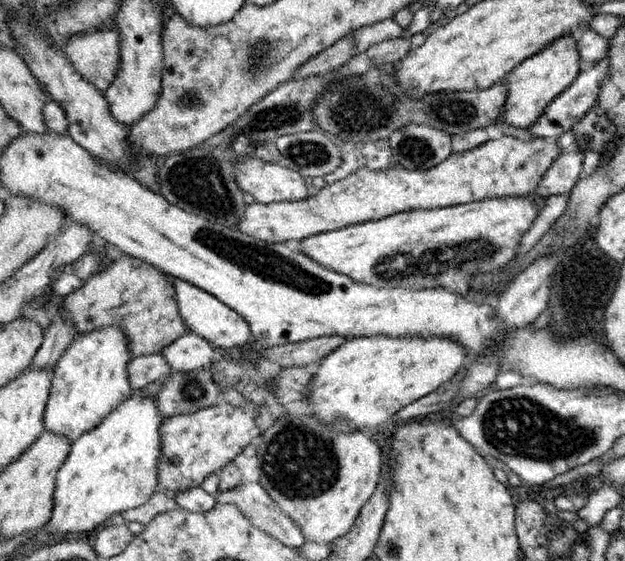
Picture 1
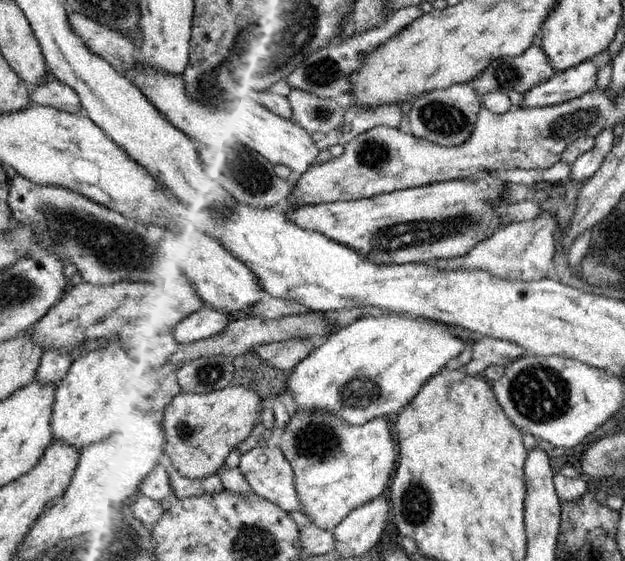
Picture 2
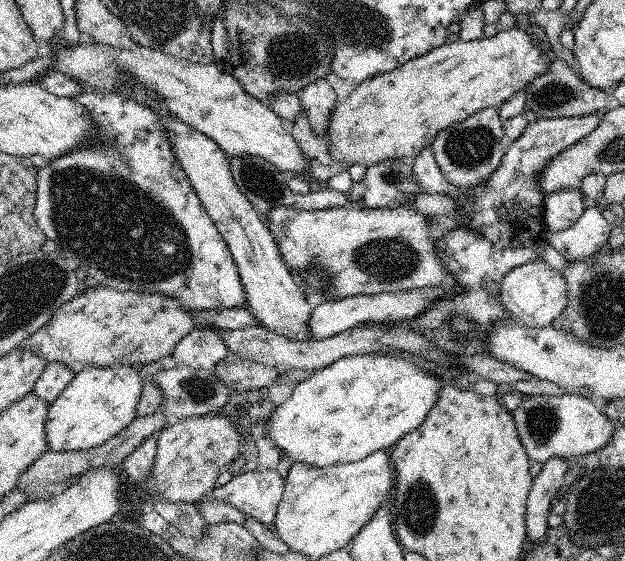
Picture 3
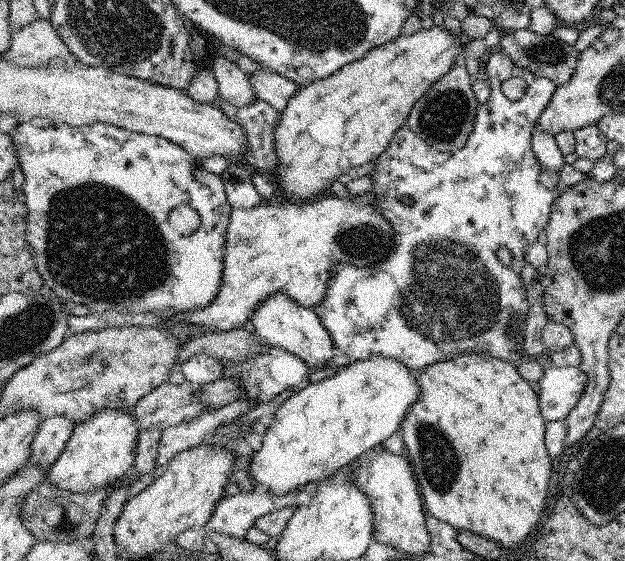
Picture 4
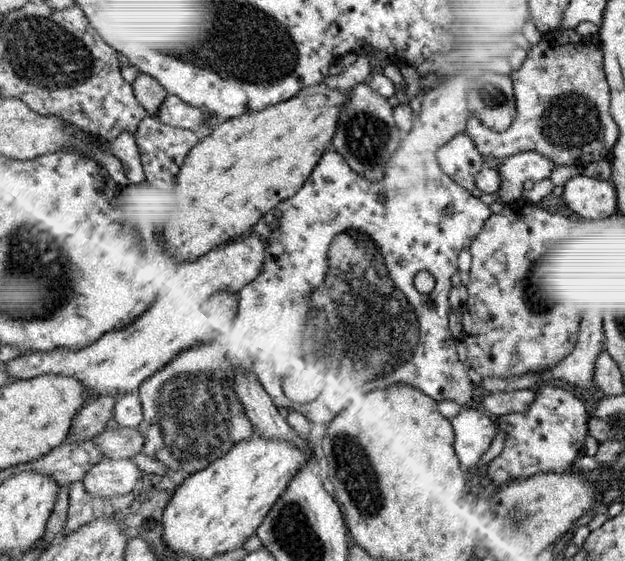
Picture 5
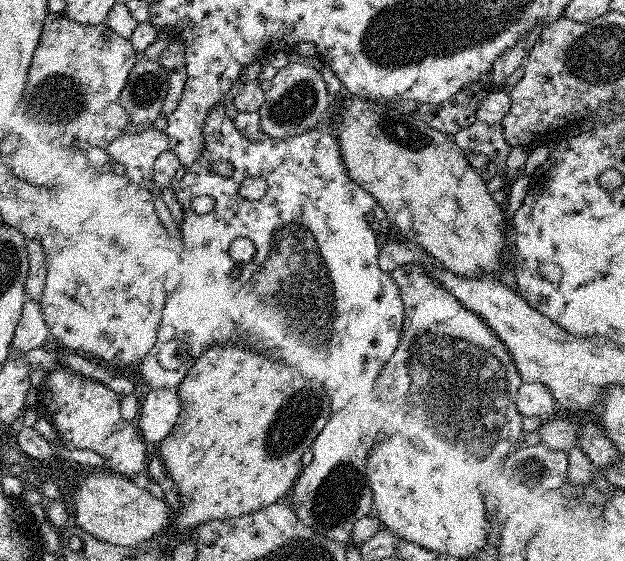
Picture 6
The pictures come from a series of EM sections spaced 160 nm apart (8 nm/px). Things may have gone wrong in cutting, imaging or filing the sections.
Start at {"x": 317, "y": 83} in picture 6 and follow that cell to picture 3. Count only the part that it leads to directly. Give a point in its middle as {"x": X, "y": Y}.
{"x": 467, "y": 153}

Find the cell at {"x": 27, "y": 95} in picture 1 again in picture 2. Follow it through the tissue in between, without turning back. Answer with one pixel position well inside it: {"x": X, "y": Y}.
{"x": 22, "y": 47}

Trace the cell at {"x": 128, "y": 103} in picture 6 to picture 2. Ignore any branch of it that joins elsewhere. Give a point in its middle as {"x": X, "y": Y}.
{"x": 523, "y": 73}

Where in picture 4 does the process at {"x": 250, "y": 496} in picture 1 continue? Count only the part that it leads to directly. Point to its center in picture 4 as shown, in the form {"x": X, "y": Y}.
{"x": 235, "y": 517}

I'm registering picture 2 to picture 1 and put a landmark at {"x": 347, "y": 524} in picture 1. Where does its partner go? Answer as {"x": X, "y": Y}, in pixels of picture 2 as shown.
{"x": 372, "y": 490}

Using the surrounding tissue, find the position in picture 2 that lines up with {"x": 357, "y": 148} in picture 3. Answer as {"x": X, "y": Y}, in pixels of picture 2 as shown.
{"x": 334, "y": 129}

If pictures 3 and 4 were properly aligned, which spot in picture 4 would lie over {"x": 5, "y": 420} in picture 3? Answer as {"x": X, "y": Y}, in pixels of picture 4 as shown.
{"x": 22, "y": 455}

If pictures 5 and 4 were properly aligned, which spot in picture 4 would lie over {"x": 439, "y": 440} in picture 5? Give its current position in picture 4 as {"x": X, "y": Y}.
{"x": 521, "y": 403}

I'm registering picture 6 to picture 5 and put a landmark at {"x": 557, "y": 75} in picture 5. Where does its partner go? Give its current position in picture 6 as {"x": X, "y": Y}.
{"x": 92, "y": 54}

